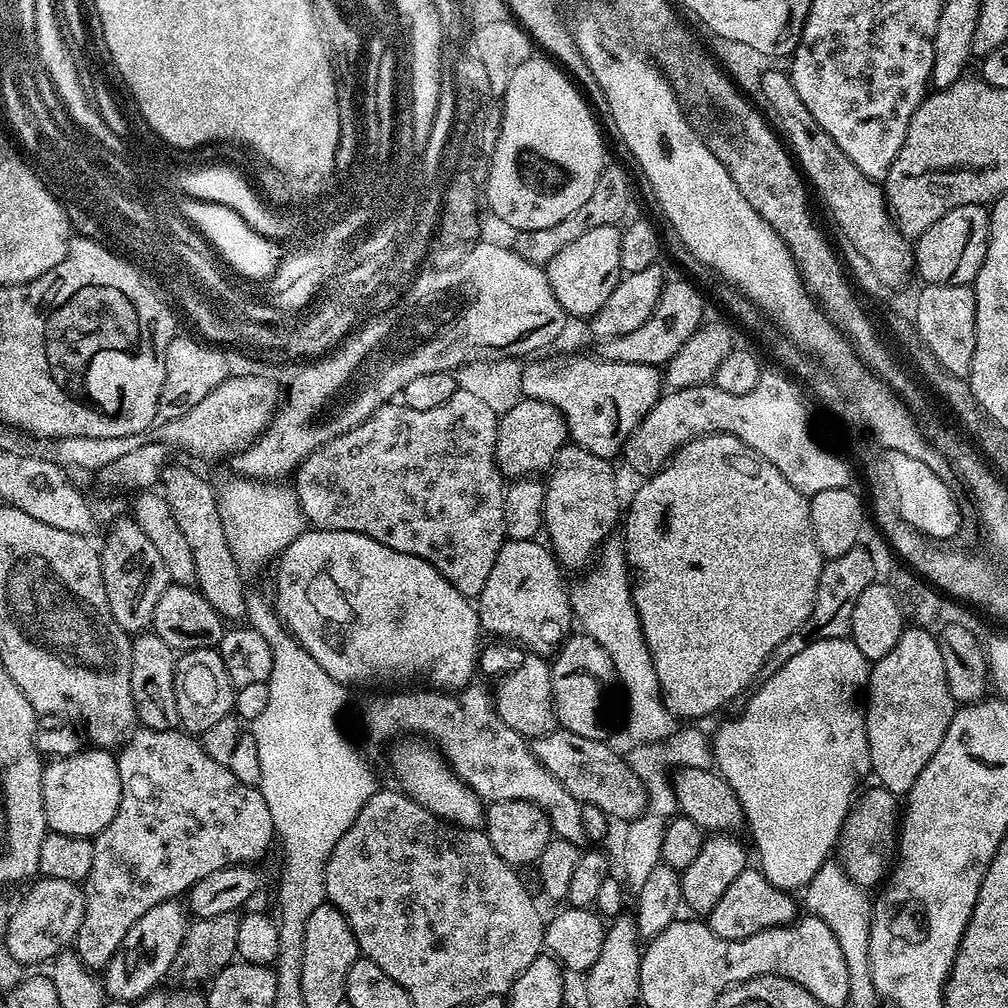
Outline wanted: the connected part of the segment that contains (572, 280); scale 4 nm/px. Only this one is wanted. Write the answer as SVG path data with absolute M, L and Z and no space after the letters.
M615 224L610 226L594 226L594 230L582 234L575 242L570 242L560 253L554 254L546 265L548 281L554 290L554 298L562 305L569 317L585 316L591 318L606 306L610 294L614 294L614 286L618 286L622 275L621 229Z

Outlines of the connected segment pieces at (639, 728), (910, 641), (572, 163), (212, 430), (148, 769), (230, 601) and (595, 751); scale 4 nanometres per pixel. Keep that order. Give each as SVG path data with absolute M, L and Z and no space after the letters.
M609 538L604 541L595 557L594 563L583 573L584 576L570 588L572 614L577 625L582 627L583 635L594 638L606 654L610 654L610 662L614 662L614 670L619 687L624 687L624 700L628 703L628 732L633 741L642 744L658 743L674 735L678 729L678 717L665 706L664 698L660 694L658 674L654 674L654 660L650 658L650 650L646 646L646 638L642 634L642 622L638 618L638 610L632 601L632 581L628 570L628 556L624 552L624 545L619 539Z
M905 627L894 650L875 661L868 674L864 721L872 763L870 772L873 777L876 775L880 779L877 780L879 787L897 798L907 794L914 786L918 774L926 770L926 762L930 762L930 758L934 758L934 750L942 746L942 738L946 738L946 730L958 707L946 682L946 665L942 662L939 639L930 633L927 627Z
M533 58L522 62L522 66L518 66L518 70L514 70L514 74L508 77L502 93L502 115L499 117L500 142L491 149L488 185L482 188L483 194L485 192L488 195L488 204L493 214L516 232L546 230L546 226L558 226L562 218L570 218L570 214L574 214L574 210L578 210L578 206L585 204L586 198L594 194L594 186L598 186L598 178L606 167L604 140L600 137L600 128L587 102L580 97L581 89L551 59L543 59Z
M232 374L216 386L206 398L202 398L202 402L198 402L198 406L194 406L194 410L188 410L186 414L182 414L178 418L161 419L151 429L150 436L157 444L165 445L172 450L181 448L182 451L189 452L192 456L201 456L204 460L216 460L219 456L231 458L237 452L249 448L268 429L268 424L276 415L276 410L281 403L282 388L279 388L274 381L267 380L264 376L236 376L236 374Z
M140 726L129 736L116 756L120 779L118 814L110 818L110 826L92 840L94 866L83 881L86 910L82 926L74 941L74 951L84 965L93 970L108 967L110 958L122 946L122 938L146 914L167 900L183 897L206 874L233 868L236 864L255 865L274 844L270 806L259 788L238 782L227 764L214 762L206 754L203 743L183 730L163 732Z
M169 467L162 477L162 495L170 506L170 514L174 514L174 519L194 554L199 592L225 621L243 621L248 614L249 593L244 592L244 580L240 577L242 565L234 558L226 542L226 530L222 526L217 489L215 487L212 489L192 468Z
M558 726L550 734L535 737L531 746L538 762L542 762L542 766L546 766L546 770L550 770L550 774L554 774L554 778L558 778L558 782L562 782L581 805L598 806L605 817L613 816L623 822L635 821L645 812L649 796L644 784L625 757L607 748L609 745L605 741L582 738Z

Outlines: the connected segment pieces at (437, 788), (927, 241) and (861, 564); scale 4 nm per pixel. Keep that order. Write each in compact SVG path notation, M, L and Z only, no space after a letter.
M404 738L396 746L392 752L392 772L400 783L397 784L399 791L450 824L457 824L460 828L483 829L485 801L452 773L452 768L431 743L420 738Z
M985 205L958 206L950 214L942 214L930 230L914 240L914 272L929 284L966 284L975 281L988 249L990 212Z
M857 546L846 550L842 558L825 560L824 569L818 578L818 590L808 621L801 631L790 634L790 638L782 638L782 642L778 642L774 650L770 650L770 658L766 658L759 679L766 681L774 674L778 674L778 670L782 670L782 666L786 666L786 662L790 662L790 658L798 654L798 650L806 650L810 638L812 640L845 639L852 631L852 615L854 606L858 606L858 597L861 596L862 590L866 590L866 586L870 586L875 580L874 564L866 547Z

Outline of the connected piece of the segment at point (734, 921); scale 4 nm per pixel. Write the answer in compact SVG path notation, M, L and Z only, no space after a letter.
M755 867L744 869L738 878L718 898L718 906L706 913L706 923L710 931L723 940L745 940L767 928L781 928L783 924L791 924L797 919L796 904L793 893L783 892L765 878L764 873Z

